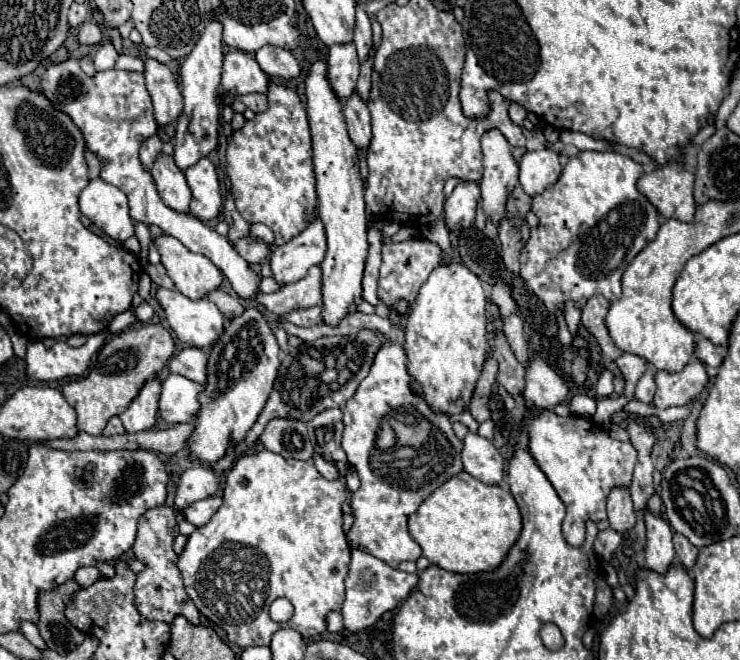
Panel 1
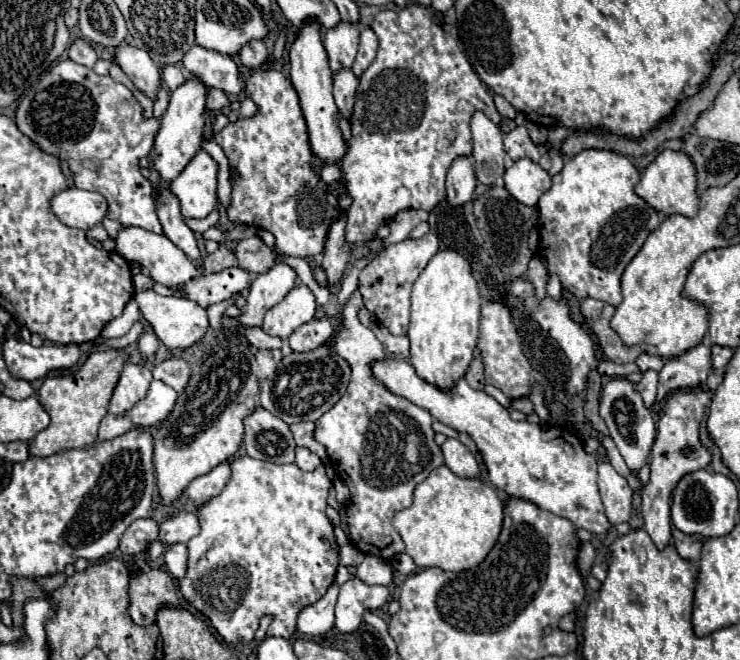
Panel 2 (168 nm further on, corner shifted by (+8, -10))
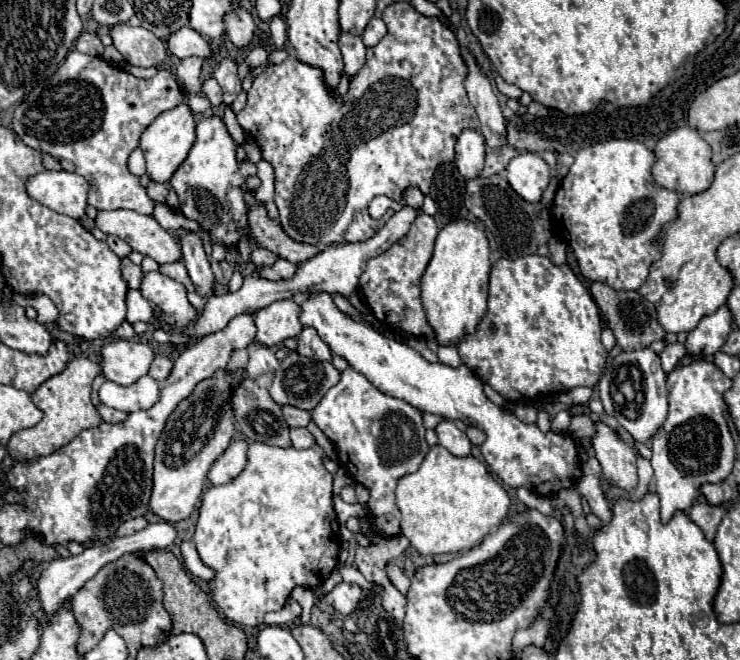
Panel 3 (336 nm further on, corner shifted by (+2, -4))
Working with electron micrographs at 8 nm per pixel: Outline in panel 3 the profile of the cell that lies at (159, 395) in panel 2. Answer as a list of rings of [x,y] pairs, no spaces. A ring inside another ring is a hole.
[[[141,376],[129,386],[105,380],[97,390],[97,396],[105,406],[129,414],[143,408],[151,408],[151,404],[155,404],[155,400],[159,398],[159,382],[151,380],[151,376]]]

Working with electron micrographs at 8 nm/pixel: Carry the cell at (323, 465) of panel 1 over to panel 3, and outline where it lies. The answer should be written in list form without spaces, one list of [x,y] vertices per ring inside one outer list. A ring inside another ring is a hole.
[[[289,428],[289,436],[295,448],[309,448],[311,444],[315,444],[315,438],[307,428]]]

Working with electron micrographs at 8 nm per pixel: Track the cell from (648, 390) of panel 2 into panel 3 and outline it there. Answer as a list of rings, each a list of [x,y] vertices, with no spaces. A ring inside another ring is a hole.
[[[679,342],[669,344],[669,346],[659,354],[659,356],[661,356],[663,370],[665,370],[665,372],[671,372],[671,368],[675,368],[675,366],[677,366],[677,362],[679,362],[685,354],[687,354],[685,344],[679,344]]]

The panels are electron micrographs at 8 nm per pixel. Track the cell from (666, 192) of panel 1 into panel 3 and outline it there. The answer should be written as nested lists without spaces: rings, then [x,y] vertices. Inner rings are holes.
[[[681,126],[663,136],[655,146],[657,162],[653,166],[653,178],[663,188],[675,188],[681,194],[697,194],[711,186],[715,164],[711,162],[711,146],[701,138],[695,128]]]

